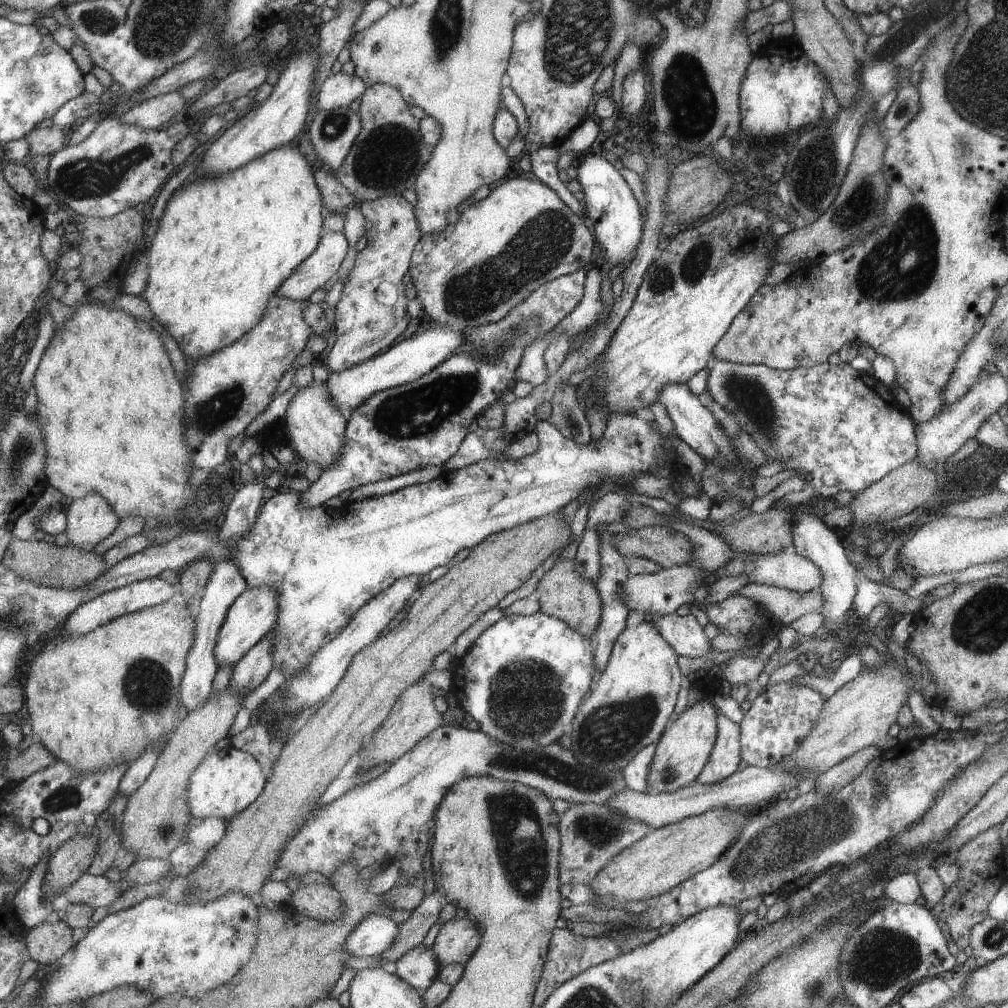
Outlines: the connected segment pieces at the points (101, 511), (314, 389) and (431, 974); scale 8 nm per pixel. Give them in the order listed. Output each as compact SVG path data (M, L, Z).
M89 493L85 498L74 499L67 509L69 541L80 548L91 550L101 540L111 536L119 524L120 516L113 505L97 493Z
M310 382L282 407L289 427L291 446L307 463L317 464L322 470L332 467L342 457L348 420L332 402L327 382Z
M419 945L396 962L395 974L411 986L426 991L438 979L441 966L432 947Z

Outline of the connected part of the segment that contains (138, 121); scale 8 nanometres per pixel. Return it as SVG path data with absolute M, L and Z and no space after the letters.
M175 91L136 104L131 110L119 116L119 120L144 129L161 128L163 124L173 120L183 108L189 108L187 98L179 91Z

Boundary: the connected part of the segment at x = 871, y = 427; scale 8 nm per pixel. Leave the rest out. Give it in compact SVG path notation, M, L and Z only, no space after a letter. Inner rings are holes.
M714 358L707 373L706 386L712 399L727 413L736 416L741 428L755 440L759 448L768 456L770 462L783 462L783 470L793 470L797 477L802 478L805 486L811 486L815 494L821 496L821 498L833 497L839 490L859 493L898 466L913 461L915 450L918 450L918 446L915 446L916 434L913 434L913 424L911 424L909 416L903 414L903 407L895 402L895 397L889 394L889 390L885 388L884 383L873 380L872 375L854 370L849 363L843 364L840 362L838 365L831 365L824 362L809 368L799 367L791 370L777 370L765 365L739 364Z

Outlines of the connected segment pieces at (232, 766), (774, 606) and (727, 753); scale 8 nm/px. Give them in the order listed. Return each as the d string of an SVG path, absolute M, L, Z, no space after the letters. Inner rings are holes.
M231 744L209 753L195 769L188 786L189 806L193 816L199 819L215 816L230 822L261 796L267 784L268 779L255 756Z
M751 582L745 583L736 596L757 602L757 606L768 612L781 626L789 625L807 612L819 612L823 603L820 592L798 593Z
M716 706L715 710L718 726L715 744L694 784L712 785L723 781L735 773L739 764L739 725L722 715Z

